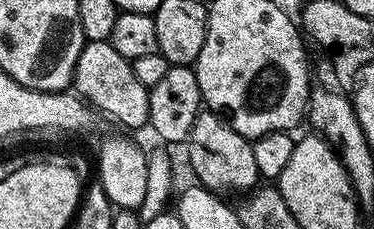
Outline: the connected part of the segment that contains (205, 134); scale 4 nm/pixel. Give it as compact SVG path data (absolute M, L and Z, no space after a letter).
M203 109L195 117L195 125L187 140L189 163L197 174L196 182L206 187L210 193L221 191L241 191L249 193L258 186L259 176L255 169L253 144L244 139L226 119L220 119L214 111Z

